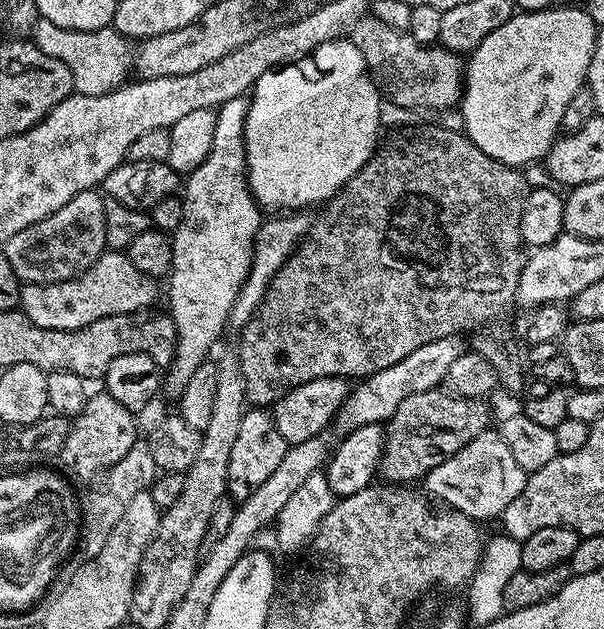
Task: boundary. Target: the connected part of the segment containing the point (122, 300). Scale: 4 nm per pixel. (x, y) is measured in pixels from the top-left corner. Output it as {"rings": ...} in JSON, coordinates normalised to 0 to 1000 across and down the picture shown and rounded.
{"rings":[[[180,397],[161,409],[129,442],[91,452],[40,450],[31,491],[51,515],[65,515],[65,521],[111,528],[144,521],[144,515],[157,515],[157,509],[171,509],[171,502],[248,491],[260,474],[260,455],[255,442],[230,432],[230,426],[217,420],[212,402]]]}

